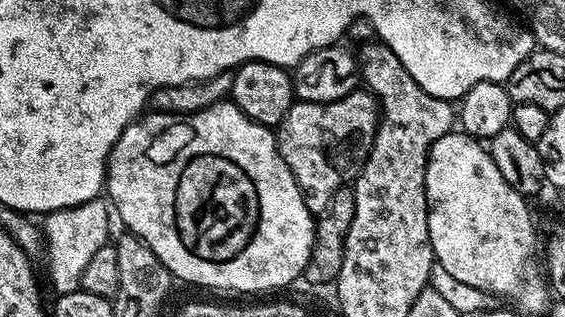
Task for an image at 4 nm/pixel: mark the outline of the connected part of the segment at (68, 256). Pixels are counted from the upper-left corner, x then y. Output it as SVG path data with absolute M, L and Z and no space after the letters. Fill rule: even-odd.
M104 199L88 200L79 206L55 210L44 217L43 256L49 259L49 280L57 296L81 291L83 269L95 253L110 243L111 208Z

